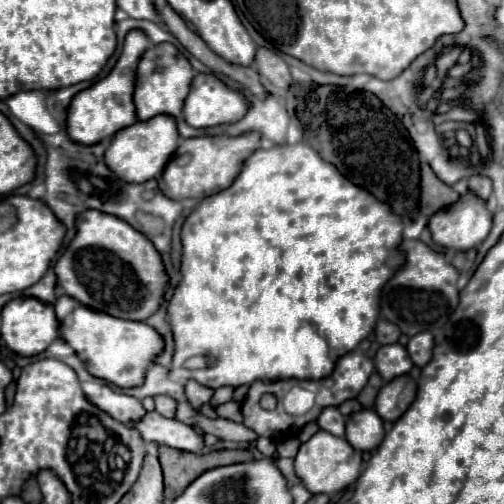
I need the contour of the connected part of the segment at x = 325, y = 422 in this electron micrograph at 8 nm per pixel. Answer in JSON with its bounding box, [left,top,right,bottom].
[316,408,346,436]

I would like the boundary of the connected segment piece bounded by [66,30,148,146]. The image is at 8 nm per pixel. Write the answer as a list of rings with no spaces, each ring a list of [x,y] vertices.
[[[132,30],[128,32],[124,46],[122,46],[122,54],[116,62],[116,66],[112,68],[112,72],[102,78],[100,82],[92,84],[90,88],[78,92],[66,112],[66,134],[74,144],[82,144],[82,146],[92,146],[102,142],[104,138],[112,138],[118,130],[132,126],[134,120],[134,102],[132,102],[132,92],[134,92],[134,64],[138,64],[138,56],[142,56],[142,52],[148,46],[148,38],[144,36],[144,32],[140,30]]]

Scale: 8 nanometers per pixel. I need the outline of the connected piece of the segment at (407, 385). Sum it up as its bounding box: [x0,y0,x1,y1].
[374,376,416,422]

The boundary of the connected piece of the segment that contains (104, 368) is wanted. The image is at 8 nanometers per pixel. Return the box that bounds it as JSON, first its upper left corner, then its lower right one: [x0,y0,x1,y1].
[54,296,164,388]

